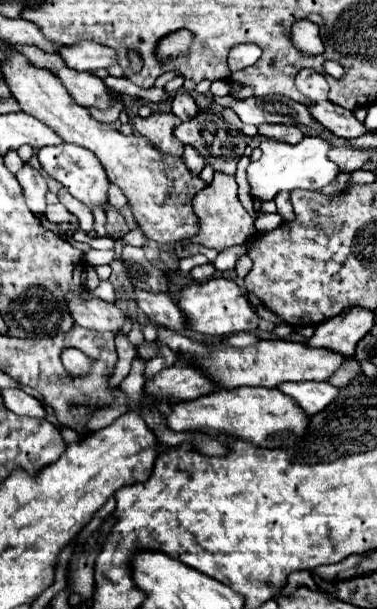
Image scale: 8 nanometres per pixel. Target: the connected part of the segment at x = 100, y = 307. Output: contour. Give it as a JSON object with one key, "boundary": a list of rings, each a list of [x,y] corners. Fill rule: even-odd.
{"boundary":[[[87,291],[69,295],[69,313],[77,325],[95,331],[117,331],[123,327],[127,315],[115,303],[99,297],[85,297],[85,293]]]}

